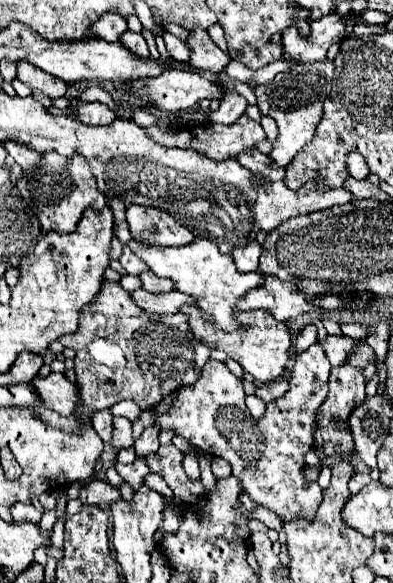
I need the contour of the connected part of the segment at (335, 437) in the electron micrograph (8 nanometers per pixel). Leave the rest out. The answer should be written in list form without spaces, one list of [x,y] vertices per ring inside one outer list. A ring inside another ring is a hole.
[[[350,365],[334,367],[330,373],[328,385],[330,385],[328,397],[318,409],[318,425],[314,425],[316,431],[314,431],[312,449],[320,449],[326,457],[350,457],[354,453],[354,441],[350,437],[348,417],[366,399],[366,393],[364,393],[366,381],[364,381],[362,369],[356,369]]]

